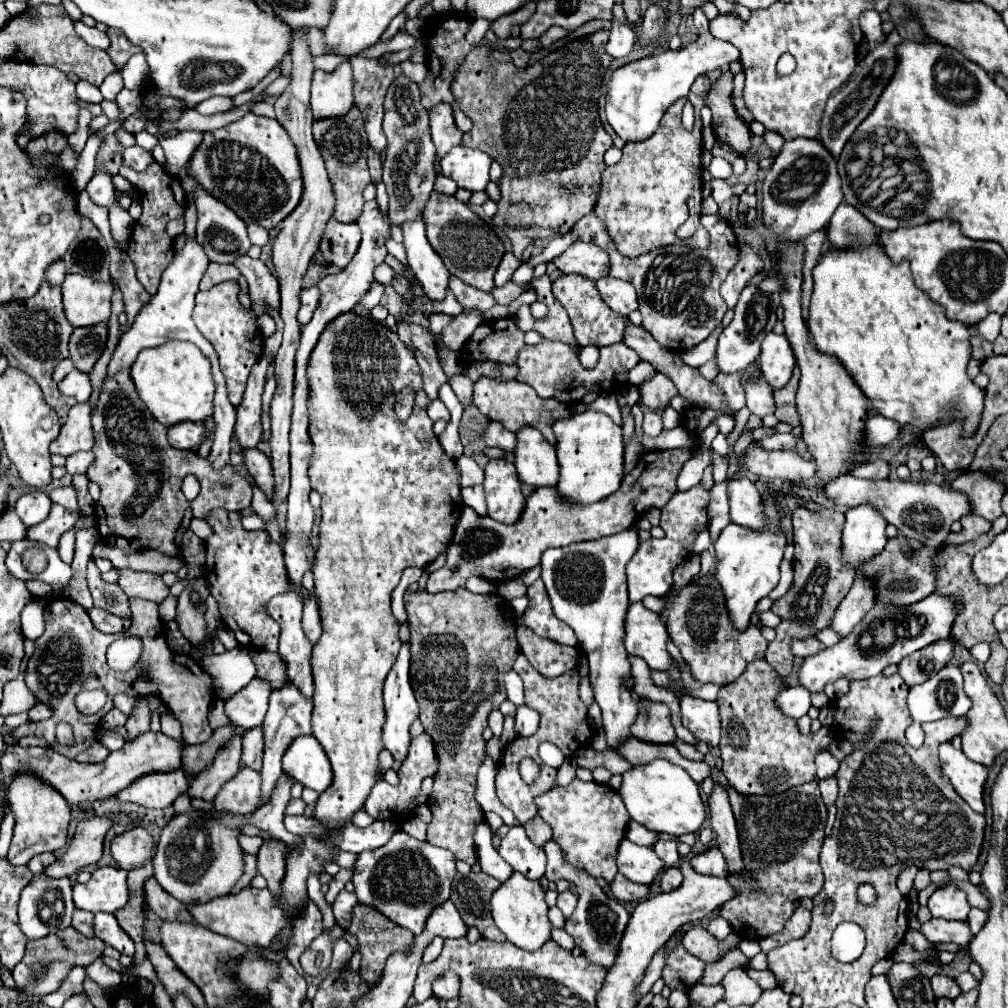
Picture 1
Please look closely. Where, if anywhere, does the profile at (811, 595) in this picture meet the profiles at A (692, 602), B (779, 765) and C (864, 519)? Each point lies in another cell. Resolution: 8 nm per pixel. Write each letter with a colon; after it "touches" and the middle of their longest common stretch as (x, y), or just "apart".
A: touches (766, 650)
B: touches (773, 668)
C: touches (840, 547)

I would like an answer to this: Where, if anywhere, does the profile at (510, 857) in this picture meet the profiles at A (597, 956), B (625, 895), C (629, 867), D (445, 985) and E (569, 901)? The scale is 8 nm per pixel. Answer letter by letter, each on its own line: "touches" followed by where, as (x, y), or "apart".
A: touches (545, 860)
B: apart
C: apart
D: apart
E: apart

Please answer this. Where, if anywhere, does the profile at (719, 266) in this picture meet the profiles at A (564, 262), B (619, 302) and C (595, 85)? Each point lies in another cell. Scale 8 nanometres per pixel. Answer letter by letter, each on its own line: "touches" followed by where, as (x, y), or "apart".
A: touches (602, 249)
B: touches (632, 285)
C: touches (581, 217)

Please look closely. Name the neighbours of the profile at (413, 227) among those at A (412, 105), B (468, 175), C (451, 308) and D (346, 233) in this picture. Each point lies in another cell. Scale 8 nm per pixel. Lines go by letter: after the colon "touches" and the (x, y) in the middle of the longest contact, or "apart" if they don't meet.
A: touches (411, 220)
B: apart
C: touches (441, 299)
D: apart

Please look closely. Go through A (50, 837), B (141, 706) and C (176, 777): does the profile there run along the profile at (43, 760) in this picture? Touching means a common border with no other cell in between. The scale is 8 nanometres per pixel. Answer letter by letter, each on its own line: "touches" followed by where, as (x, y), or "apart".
A: touches (43, 782)
B: touches (140, 734)
C: touches (146, 775)

